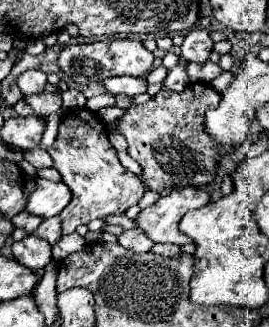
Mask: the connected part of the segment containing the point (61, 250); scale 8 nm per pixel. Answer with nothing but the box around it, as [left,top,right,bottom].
[51,233,85,261]

